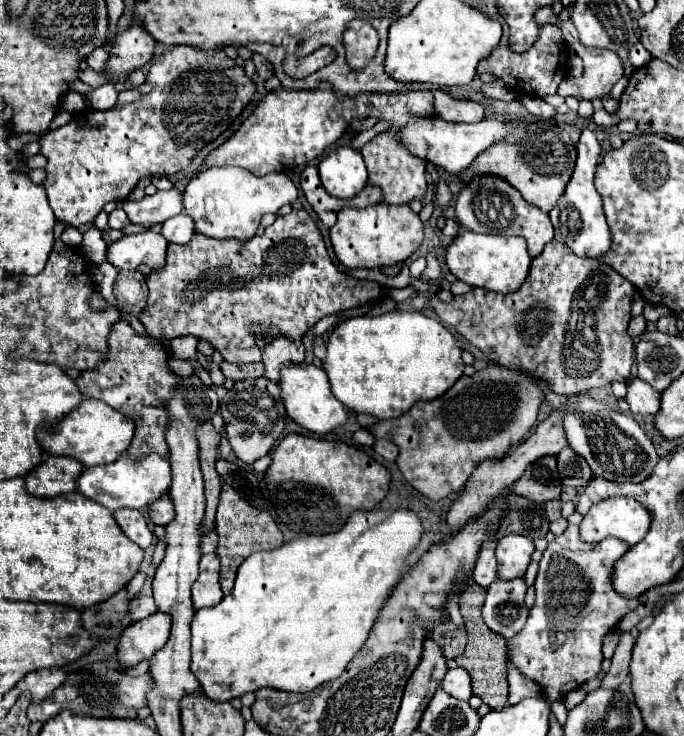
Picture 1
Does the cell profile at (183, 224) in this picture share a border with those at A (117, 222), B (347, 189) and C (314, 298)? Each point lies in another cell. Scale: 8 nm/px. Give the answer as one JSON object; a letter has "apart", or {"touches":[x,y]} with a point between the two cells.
{"A":"apart","B":"apart","C":{"touches":[185,243]}}

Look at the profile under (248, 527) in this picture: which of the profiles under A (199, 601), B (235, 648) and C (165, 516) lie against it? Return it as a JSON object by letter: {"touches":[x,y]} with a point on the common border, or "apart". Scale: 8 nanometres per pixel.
{"A":{"touches":[219,573]},"B":{"touches":[246,558]},"C":"apart"}

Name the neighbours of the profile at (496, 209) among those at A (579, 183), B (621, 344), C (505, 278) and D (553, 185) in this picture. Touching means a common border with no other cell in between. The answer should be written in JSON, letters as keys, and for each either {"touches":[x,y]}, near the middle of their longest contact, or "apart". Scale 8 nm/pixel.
{"A":{"touches":[551,224]},"B":{"touches":[542,249]},"C":{"touches":[502,234]},"D":{"touches":[510,185]}}

